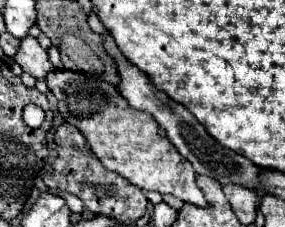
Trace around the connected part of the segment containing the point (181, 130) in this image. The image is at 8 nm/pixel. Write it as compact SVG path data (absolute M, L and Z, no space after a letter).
M109 32L103 34L103 48L105 48L107 54L113 58L115 68L117 68L117 72L119 72L119 84L117 84L119 94L129 102L131 108L149 112L151 116L157 118L157 124L167 130L167 138L175 144L175 148L181 152L181 156L187 158L187 160L193 164L193 168L195 168L197 174L211 176L211 178L219 180L221 184L235 184L235 182L237 182L237 184L241 184L241 186L247 186L247 188L257 190L257 192L263 196L263 190L261 190L261 186L259 186L259 182L257 182L259 168L257 168L251 160L247 160L245 156L241 156L241 154L237 154L237 152L233 152L233 150L227 150L227 148L219 146L217 140L209 136L209 132L205 130L205 126L203 126L183 104L171 100L165 92L157 90L155 84L151 84L149 76L147 76L145 72L141 72L135 64L131 64L131 62L123 56L123 52L117 48L117 44L115 44L115 40L113 40L113 36L111 36Z

